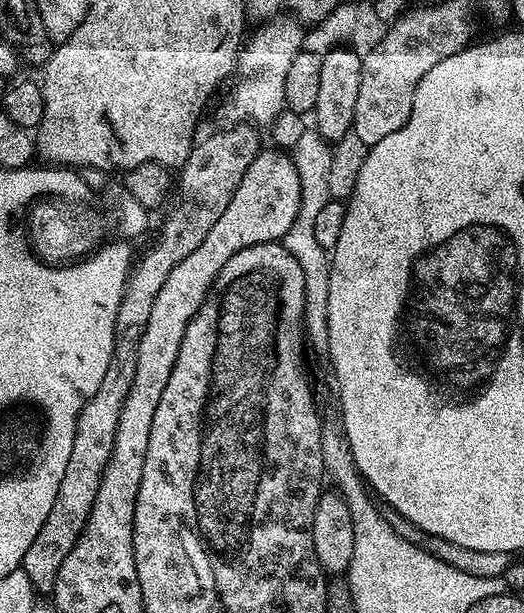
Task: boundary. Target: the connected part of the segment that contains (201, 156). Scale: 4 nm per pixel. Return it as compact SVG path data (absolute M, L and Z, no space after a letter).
M235 124L221 131L225 132L207 137L202 144L201 141L194 143L180 169L181 181L175 184L173 209L171 204L164 213L165 221L161 224L157 244L151 245L145 257L142 260L140 257L130 271L123 298L119 302L119 314L115 314L115 343L111 362L107 362L107 371L103 373L103 382L99 382L99 390L91 394L77 416L75 442L71 442L71 454L67 457L63 480L59 482L59 492L55 494L55 504L51 506L51 514L47 514L47 522L43 522L43 530L35 534L35 542L31 542L31 550L27 550L20 566L38 593L52 593L59 566L63 566L63 558L71 554L75 542L81 537L93 509L95 494L99 494L99 482L115 446L119 410L123 410L123 402L127 402L127 390L131 390L131 381L135 378L139 337L147 326L151 305L159 289L163 287L163 282L167 282L167 274L171 274L171 270L175 270L175 266L179 266L179 262L183 262L183 258L187 258L187 254L195 251L199 242L211 234L211 226L219 222L223 210L227 210L227 202L231 202L235 190L239 190L239 182L243 182L247 166L251 166L257 153L262 151L261 136L257 133L260 131L252 124Z

